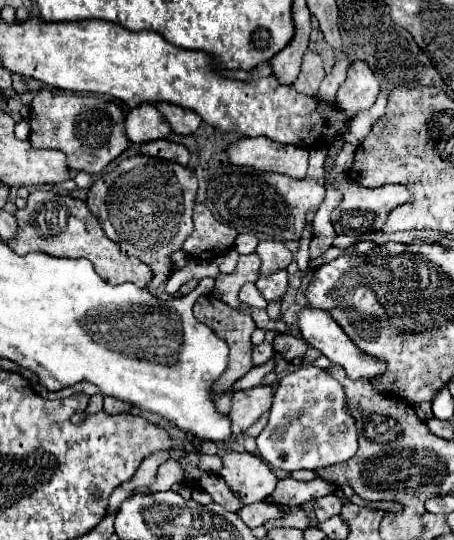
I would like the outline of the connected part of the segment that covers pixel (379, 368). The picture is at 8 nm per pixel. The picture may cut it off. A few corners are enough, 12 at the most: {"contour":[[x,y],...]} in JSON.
{"contour":[[304,309],[296,323],[312,347],[350,379],[384,373],[326,311]]}

